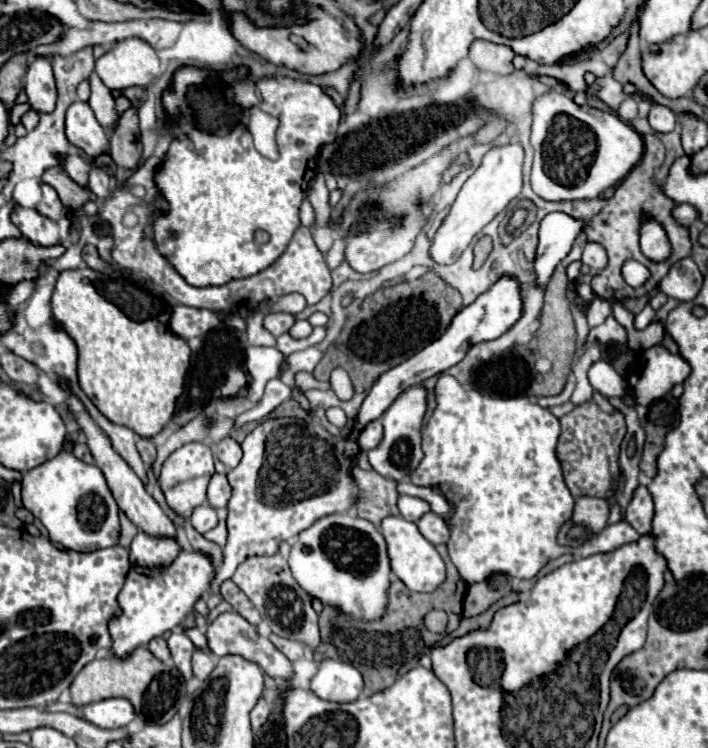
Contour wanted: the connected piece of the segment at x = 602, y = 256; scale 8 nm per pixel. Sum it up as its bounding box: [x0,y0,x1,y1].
[582,242,606,270]

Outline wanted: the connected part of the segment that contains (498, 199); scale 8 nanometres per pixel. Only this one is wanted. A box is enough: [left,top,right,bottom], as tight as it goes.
[430,144,524,266]

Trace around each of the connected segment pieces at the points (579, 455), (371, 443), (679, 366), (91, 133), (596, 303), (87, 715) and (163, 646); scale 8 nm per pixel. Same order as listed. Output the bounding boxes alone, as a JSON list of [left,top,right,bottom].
[[556,400,626,498],[356,420,382,450],[628,344,690,406],[66,102,108,158],[588,298,612,326],[80,698,136,728],[148,638,170,662]]

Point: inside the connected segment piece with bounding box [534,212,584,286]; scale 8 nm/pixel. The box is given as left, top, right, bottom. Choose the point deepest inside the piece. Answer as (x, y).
(558, 231)

